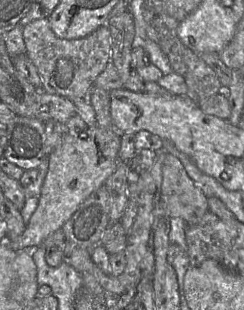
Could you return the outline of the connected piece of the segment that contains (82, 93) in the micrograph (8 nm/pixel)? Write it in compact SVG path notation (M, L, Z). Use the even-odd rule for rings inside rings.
M43 18L24 27L23 39L26 55L39 73L41 90L69 99L87 99L95 79L111 58L110 30L107 24L84 38L68 40L57 37L49 19Z

